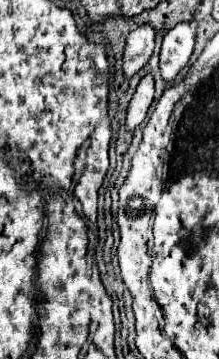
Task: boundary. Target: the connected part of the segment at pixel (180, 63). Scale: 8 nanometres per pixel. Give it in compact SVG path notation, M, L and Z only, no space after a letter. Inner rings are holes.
M180 22L164 34L160 48L160 72L164 80L172 82L180 68L188 64L196 42L196 30L196 22Z

